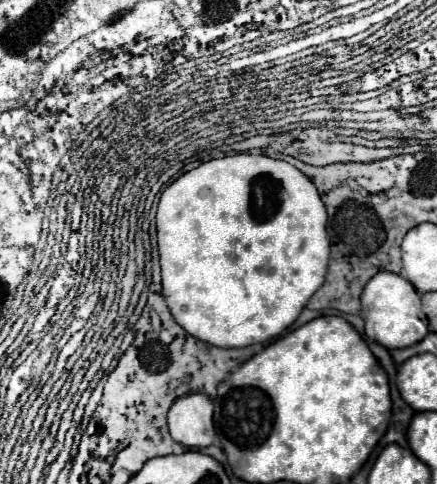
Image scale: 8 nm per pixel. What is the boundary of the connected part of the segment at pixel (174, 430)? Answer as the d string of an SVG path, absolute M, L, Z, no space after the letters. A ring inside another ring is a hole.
M191 393L179 397L169 411L169 433L173 441L187 449L203 449L213 445L213 403L207 395Z

